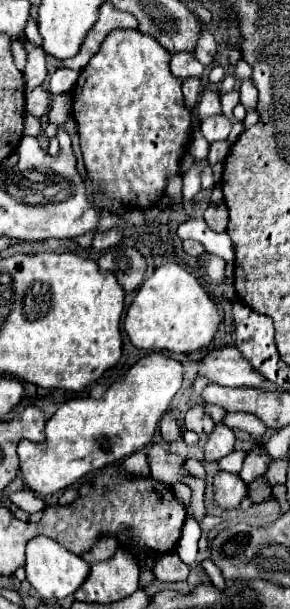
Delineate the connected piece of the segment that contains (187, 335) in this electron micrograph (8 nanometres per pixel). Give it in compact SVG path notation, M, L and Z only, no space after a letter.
M178 263L160 265L136 291L126 317L124 331L130 343L144 351L188 353L210 345L220 323L216 303L202 289L200 281Z

